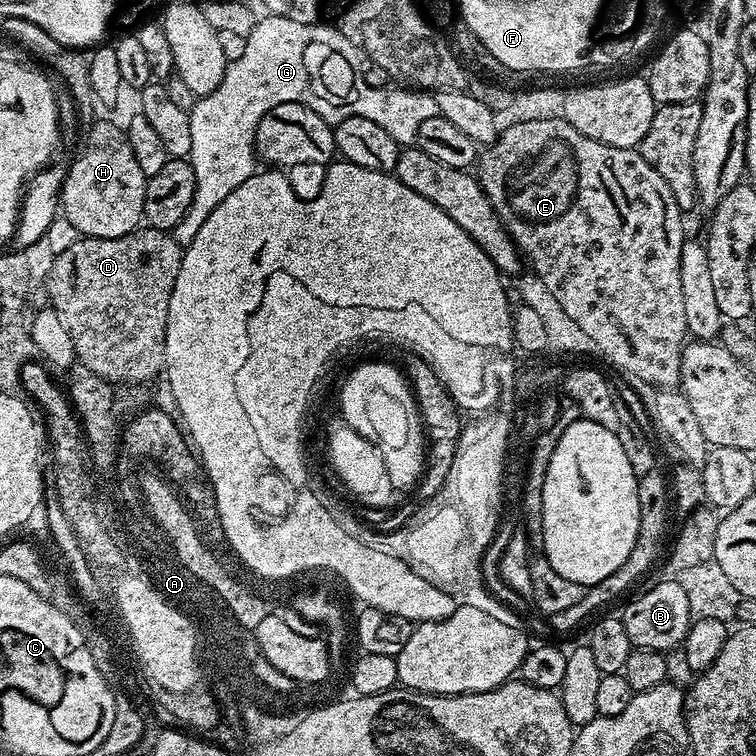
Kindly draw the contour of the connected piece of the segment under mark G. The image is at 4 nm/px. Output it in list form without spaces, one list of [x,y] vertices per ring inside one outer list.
[[[265,15],[265,20],[257,19],[253,26],[253,32],[248,36],[246,51],[242,58],[231,61],[224,71],[222,82],[218,90],[199,97],[195,106],[189,113],[190,118],[190,144],[191,154],[188,157],[189,164],[195,172],[195,196],[194,202],[182,222],[173,229],[173,236],[182,248],[188,247],[202,228],[202,222],[214,214],[214,210],[223,200],[242,182],[255,176],[258,171],[258,160],[254,155],[256,142],[256,127],[258,122],[274,106],[282,106],[286,102],[294,102],[314,110],[322,119],[329,122],[345,120],[351,116],[358,118],[370,118],[370,122],[378,122],[390,138],[394,138],[401,146],[412,146],[416,143],[418,129],[422,122],[438,115],[436,111],[436,97],[433,93],[423,90],[409,90],[404,86],[391,86],[392,88],[375,88],[364,77],[365,57],[360,48],[354,46],[344,37],[339,27],[327,28],[324,22],[315,24],[303,24],[294,22],[290,18],[278,18],[277,16]]]

